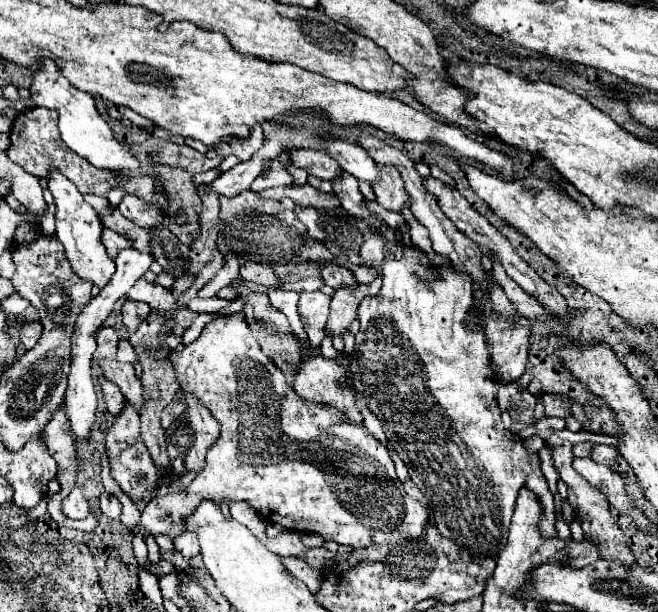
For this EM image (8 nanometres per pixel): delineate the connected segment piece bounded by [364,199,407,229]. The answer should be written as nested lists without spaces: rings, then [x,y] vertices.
[[[365,199],[365,206],[368,210],[370,210],[373,214],[376,214],[381,220],[383,220],[389,227],[391,228],[406,228],[407,221],[404,217],[396,212],[389,211],[382,206],[378,205],[374,201],[369,201]]]

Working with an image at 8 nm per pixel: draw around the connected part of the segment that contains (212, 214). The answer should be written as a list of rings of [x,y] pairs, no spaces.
[[[204,184],[198,186],[198,192],[200,192],[200,198],[202,198],[202,212],[200,212],[200,230],[198,230],[198,238],[194,240],[192,248],[190,248],[190,256],[188,256],[188,270],[178,278],[172,285],[171,292],[173,295],[178,295],[175,299],[177,304],[187,306],[187,304],[197,296],[198,291],[206,286],[214,276],[216,272],[224,266],[224,256],[218,252],[216,248],[216,236],[218,236],[218,230],[220,230],[220,220],[218,220],[218,212],[220,212],[220,206],[218,206],[218,194],[208,190]]]

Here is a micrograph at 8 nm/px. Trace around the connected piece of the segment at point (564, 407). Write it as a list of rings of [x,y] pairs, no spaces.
[[[542,394],[542,406],[546,416],[558,416],[564,418],[570,414],[568,410],[568,398],[558,396],[558,394]]]

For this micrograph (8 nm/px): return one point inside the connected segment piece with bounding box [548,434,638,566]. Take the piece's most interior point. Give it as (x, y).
(590, 506)

